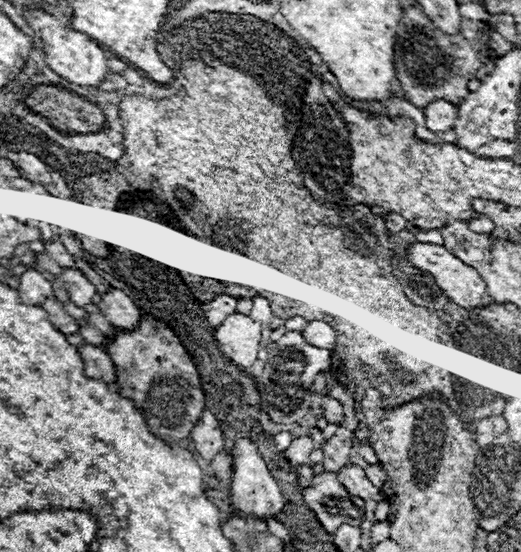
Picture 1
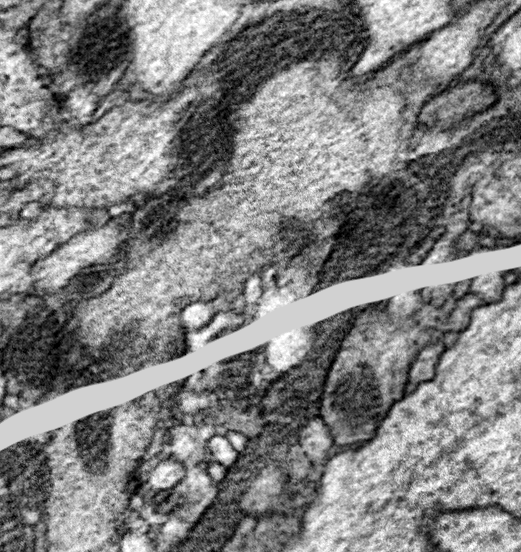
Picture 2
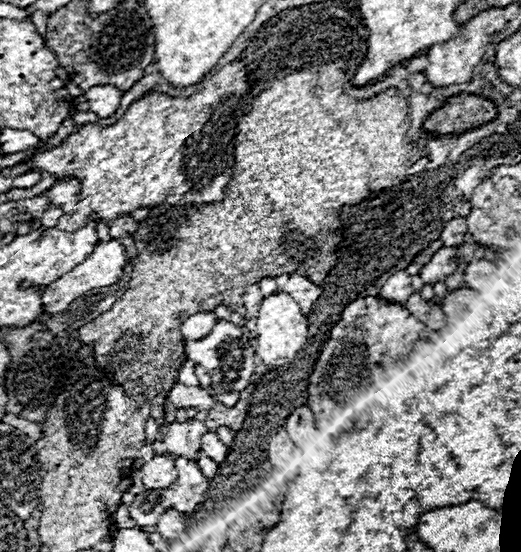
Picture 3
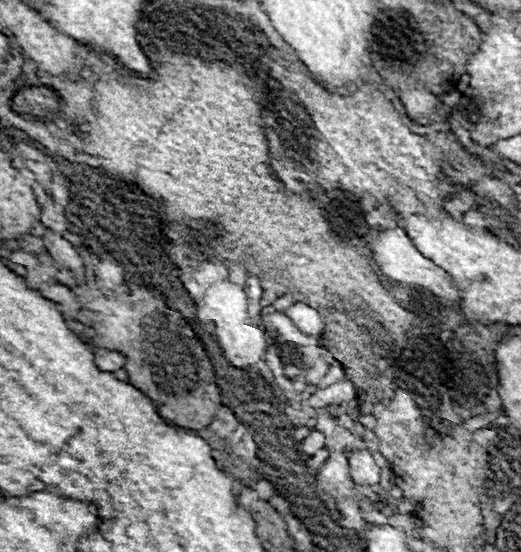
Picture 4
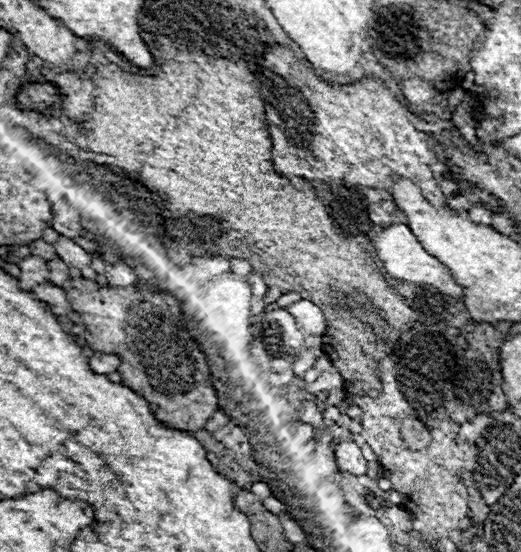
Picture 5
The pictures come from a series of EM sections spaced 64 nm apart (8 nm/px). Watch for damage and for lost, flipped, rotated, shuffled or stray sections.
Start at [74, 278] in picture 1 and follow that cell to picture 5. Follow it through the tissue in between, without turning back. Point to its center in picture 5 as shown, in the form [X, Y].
[67, 249]

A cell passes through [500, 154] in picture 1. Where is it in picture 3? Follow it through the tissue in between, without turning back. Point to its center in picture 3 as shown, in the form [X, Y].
[11, 140]

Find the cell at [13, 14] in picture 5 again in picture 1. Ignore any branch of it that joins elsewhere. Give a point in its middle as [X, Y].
[73, 54]

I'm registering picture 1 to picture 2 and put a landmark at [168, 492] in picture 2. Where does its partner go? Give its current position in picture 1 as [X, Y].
[351, 496]

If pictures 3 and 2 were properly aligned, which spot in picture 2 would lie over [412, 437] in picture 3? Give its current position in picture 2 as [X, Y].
[431, 439]

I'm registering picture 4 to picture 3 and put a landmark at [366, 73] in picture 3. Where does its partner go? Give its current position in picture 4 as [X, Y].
[140, 67]

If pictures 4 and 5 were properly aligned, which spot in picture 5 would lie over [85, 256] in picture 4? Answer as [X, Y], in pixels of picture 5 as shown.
[97, 263]

